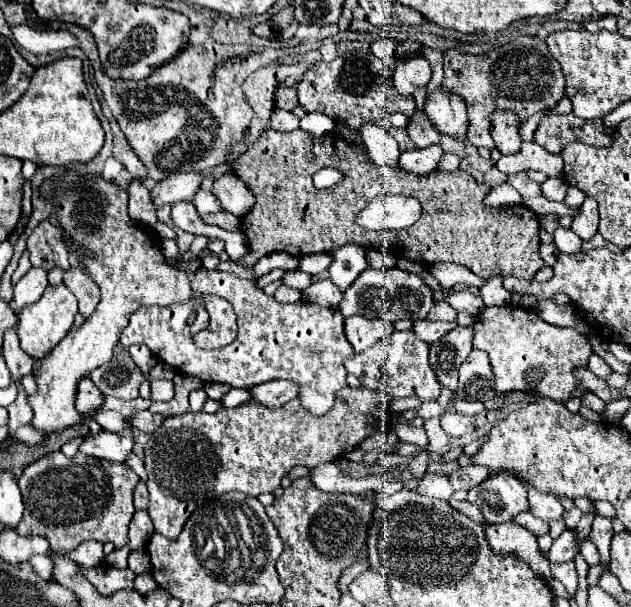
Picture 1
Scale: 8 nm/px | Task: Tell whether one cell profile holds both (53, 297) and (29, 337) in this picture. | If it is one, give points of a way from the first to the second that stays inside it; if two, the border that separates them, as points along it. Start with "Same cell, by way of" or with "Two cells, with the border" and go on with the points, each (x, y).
Same cell, by way of (38, 335)

